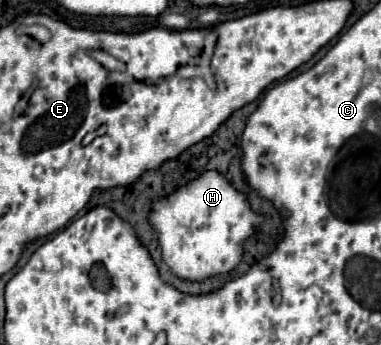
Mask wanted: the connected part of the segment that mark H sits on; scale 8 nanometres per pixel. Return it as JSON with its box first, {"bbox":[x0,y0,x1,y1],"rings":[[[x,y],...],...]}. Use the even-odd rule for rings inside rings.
{"bbox":[150,170,264,282],"rings":[[[206,170],[172,194],[154,198],[150,226],[158,234],[162,260],[170,272],[188,282],[232,272],[244,256],[244,240],[252,236],[264,216],[252,210],[248,196],[238,192],[218,170]]]}

